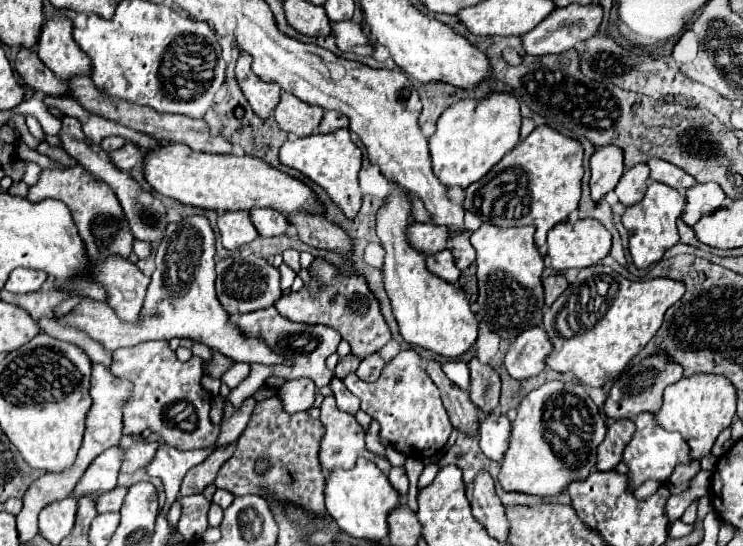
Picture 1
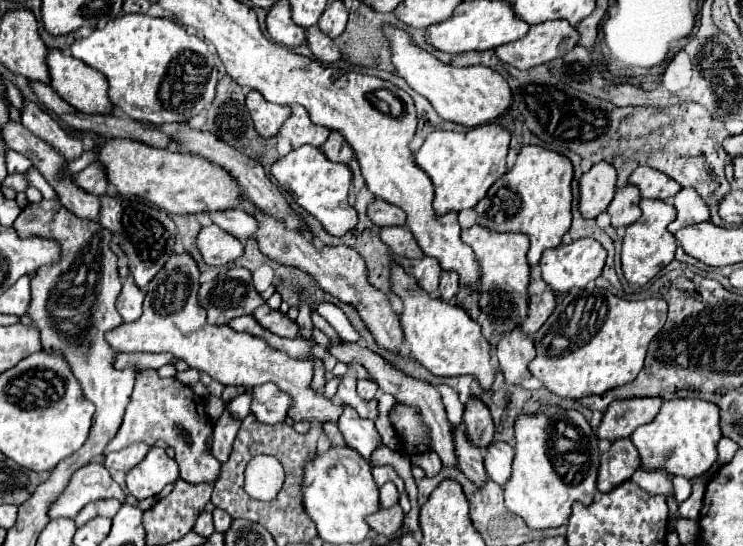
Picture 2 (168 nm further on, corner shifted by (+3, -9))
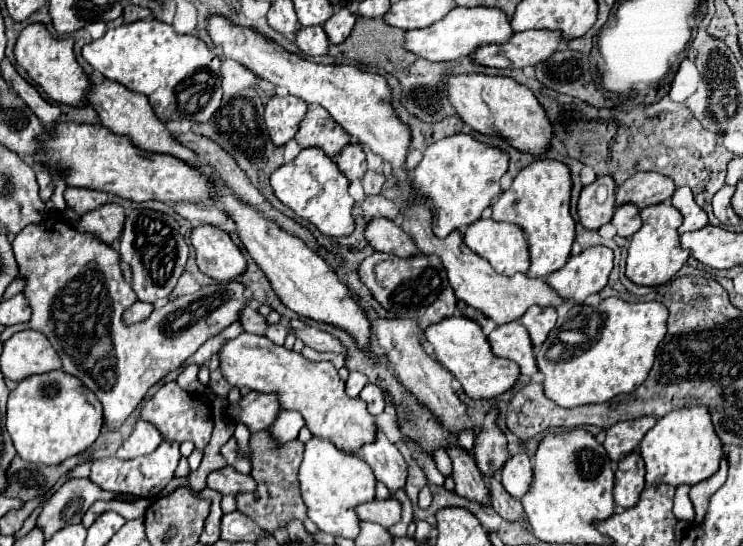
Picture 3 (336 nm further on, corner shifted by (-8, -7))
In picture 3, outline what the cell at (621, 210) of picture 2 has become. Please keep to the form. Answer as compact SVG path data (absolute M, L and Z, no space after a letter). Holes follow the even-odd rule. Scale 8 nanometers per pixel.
M621 205L617 207L611 223L617 227L617 235L619 237L631 237L635 231L641 229L641 217L639 217L639 209L633 205Z

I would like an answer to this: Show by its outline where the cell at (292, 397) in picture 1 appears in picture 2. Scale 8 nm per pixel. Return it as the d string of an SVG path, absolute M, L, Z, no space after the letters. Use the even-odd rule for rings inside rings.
M264 383L252 389L252 413L262 423L284 423L288 417L288 405L292 405L288 401L288 393L280 393L280 389L276 389L272 383Z

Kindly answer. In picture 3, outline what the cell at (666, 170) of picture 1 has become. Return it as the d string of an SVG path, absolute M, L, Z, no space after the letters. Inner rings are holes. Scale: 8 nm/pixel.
M635 173L617 189L615 205L621 207L623 203L631 203L643 209L671 199L673 191L675 183L659 173Z

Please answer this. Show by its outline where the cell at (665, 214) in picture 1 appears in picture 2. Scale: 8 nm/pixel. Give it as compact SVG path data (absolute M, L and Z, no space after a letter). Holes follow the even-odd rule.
M642 199L640 201L642 217L628 225L622 239L622 271L630 285L644 287L652 277L660 273L662 267L666 267L674 259L676 251L676 237L666 229L668 223L676 219L674 205L660 201L660 199Z

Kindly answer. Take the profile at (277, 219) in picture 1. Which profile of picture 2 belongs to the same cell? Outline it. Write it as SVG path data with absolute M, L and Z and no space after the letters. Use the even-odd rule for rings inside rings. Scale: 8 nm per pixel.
M244 209L218 211L218 213L210 213L210 217L218 227L222 227L230 235L238 237L240 241L254 239L254 235L256 235L256 219L250 213L244 213Z

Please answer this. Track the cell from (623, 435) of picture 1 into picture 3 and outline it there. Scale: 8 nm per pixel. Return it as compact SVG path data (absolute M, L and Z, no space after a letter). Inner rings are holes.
M637 451L617 463L615 471L615 503L621 509L633 507L645 489L645 463Z

